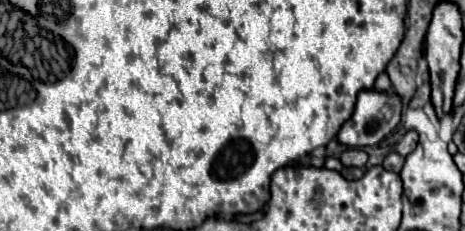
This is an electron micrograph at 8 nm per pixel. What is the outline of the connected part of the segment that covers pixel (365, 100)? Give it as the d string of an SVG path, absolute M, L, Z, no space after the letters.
M360 91L352 117L342 125L338 141L348 147L378 145L400 121L402 103L394 93Z

